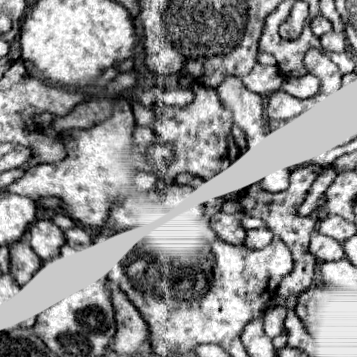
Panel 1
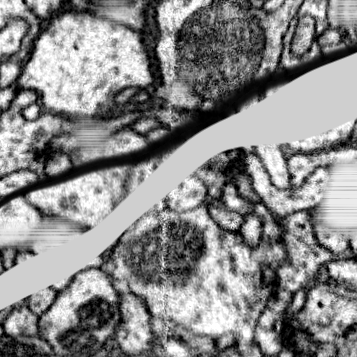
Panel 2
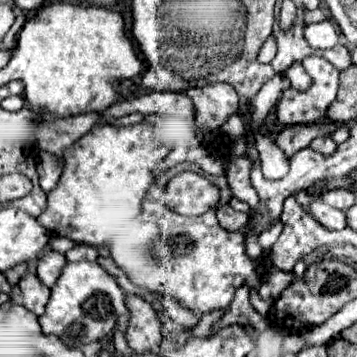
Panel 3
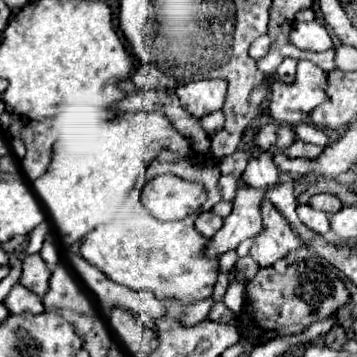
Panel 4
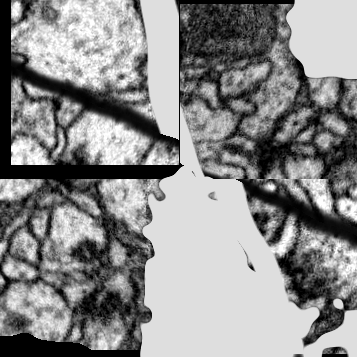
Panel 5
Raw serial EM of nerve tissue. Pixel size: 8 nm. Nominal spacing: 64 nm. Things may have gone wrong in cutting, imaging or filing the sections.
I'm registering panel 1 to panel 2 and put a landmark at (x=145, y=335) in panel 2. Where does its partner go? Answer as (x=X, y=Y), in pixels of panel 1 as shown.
(x=145, y=343)

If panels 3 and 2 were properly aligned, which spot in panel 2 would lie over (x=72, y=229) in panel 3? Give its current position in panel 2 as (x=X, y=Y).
(x=64, y=210)

